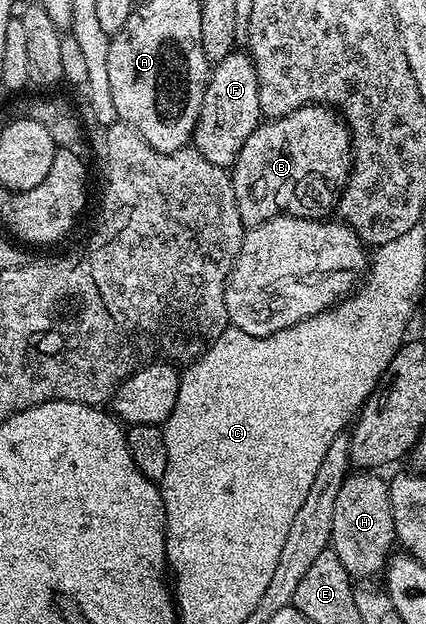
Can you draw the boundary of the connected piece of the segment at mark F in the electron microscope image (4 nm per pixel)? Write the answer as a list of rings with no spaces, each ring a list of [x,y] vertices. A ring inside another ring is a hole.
[[[233,49],[220,63],[211,68],[206,93],[202,97],[202,109],[198,113],[191,146],[206,161],[228,169],[236,162],[246,137],[260,126],[262,116],[258,105],[258,73],[252,58],[244,49]]]

